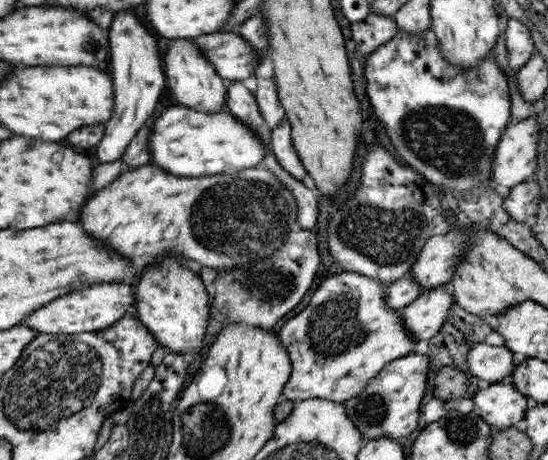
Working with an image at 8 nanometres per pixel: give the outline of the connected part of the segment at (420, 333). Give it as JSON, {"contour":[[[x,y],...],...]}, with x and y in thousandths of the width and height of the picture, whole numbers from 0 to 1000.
{"contour":[[[821,620],[770,635],[726,678],[735,713],[757,743],[790,735],[816,696],[827,652]]]}

